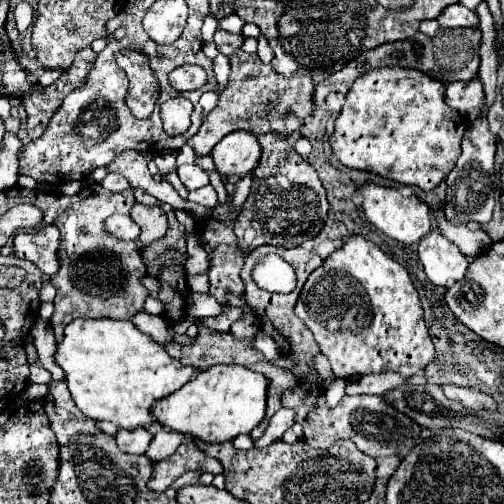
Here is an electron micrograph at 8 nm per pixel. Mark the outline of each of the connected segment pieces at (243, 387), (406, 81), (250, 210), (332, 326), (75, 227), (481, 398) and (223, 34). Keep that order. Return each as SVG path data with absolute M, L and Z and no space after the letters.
M214 365L196 373L182 389L156 401L152 405L152 417L172 431L206 443L232 441L238 435L250 433L264 419L266 387L268 379L256 371L238 365Z
M384 67L370 71L370 75L358 77L358 83L354 83L350 95L346 95L346 103L336 119L334 133L328 139L334 155L348 169L368 171L402 185L416 185L422 191L432 191L454 169L460 155L460 141L466 131L466 123L458 111L444 103L444 89L444 83L416 69L404 67Z
M264 133L258 135L258 145L262 149L260 163L252 171L252 189L242 207L242 215L238 217L236 233L242 235L246 229L254 229L256 237L252 247L256 245L280 245L286 249L298 247L304 241L318 235L324 225L328 213L326 191L318 179L318 173L312 165L304 161L294 151L294 143L300 139L300 133L290 133L288 137L280 133Z
M352 235L342 249L334 251L318 271L310 273L296 301L294 313L314 333L320 351L328 357L334 375L350 379L354 375L396 371L402 377L412 377L434 359L434 343L424 323L418 291L412 285L408 271L386 255L372 241Z
M88 185L72 197L22 189L20 197L22 201L34 203L44 211L38 228L58 223L58 229L62 231L60 271L50 277L50 283L56 287L56 309L50 325L58 341L64 335L64 327L70 321L78 319L78 315L132 319L138 311L142 311L148 291L140 283L140 277L146 275L146 265L140 257L140 249L136 243L124 243L102 231L102 223L106 217L115 213L129 214L130 207L136 203L132 189L126 189L122 193L110 193L102 185Z
M448 385L448 387L442 387L442 389L450 399L456 399L456 401L464 403L464 407L470 407L470 409L498 409L492 397L482 395L476 389L464 389L464 387L456 387L456 385Z
M216 31L216 35L214 35L214 43L216 43L216 47L218 47L220 53L224 53L224 55L232 55L236 49L242 47L244 37L242 37L242 35L228 33L228 31Z

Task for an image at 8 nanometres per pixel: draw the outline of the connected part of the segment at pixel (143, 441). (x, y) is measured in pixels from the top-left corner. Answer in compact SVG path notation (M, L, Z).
M136 427L132 431L118 429L118 433L116 433L116 445L130 455L146 453L150 441L152 441L152 435L144 427Z

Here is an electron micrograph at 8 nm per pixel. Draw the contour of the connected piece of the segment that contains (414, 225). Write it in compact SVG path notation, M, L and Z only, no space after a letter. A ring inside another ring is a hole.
M364 185L360 187L360 193L364 197L364 215L366 219L378 227L380 231L384 231L388 237L404 243L404 245L412 245L416 241L420 241L424 235L430 233L428 227L428 205L422 203L420 199L416 199L414 195L404 197L398 189L386 189L386 187L378 187L378 185Z

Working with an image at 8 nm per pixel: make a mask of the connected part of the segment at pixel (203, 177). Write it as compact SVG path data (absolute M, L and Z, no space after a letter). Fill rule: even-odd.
M180 165L180 167L176 169L176 173L178 173L180 181L184 183L184 187L186 187L188 191L200 189L200 187L204 187L206 183L210 183L208 173L206 173L202 167L198 167L198 165Z

